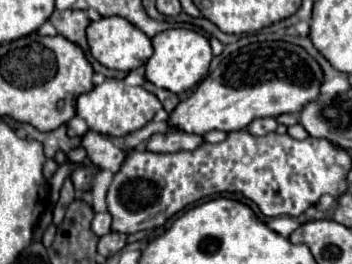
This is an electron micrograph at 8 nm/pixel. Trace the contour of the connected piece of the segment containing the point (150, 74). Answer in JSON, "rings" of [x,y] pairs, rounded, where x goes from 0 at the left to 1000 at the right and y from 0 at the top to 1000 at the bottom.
{"rings":[[[477,110],[466,125],[449,125],[432,148],[432,170],[438,208],[415,239],[415,299],[443,330],[477,337],[489,352],[517,352],[540,345],[585,292],[602,231],[602,186],[597,155],[580,133],[540,110]]]}

